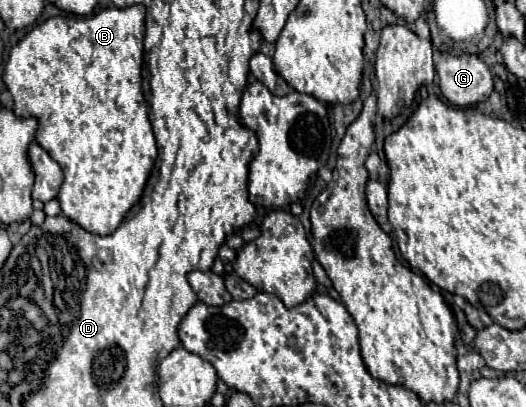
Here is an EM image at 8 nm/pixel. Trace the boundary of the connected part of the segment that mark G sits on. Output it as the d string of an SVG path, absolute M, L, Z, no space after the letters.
M443 53L437 63L439 89L453 107L471 107L487 101L493 91L493 77L479 55Z

